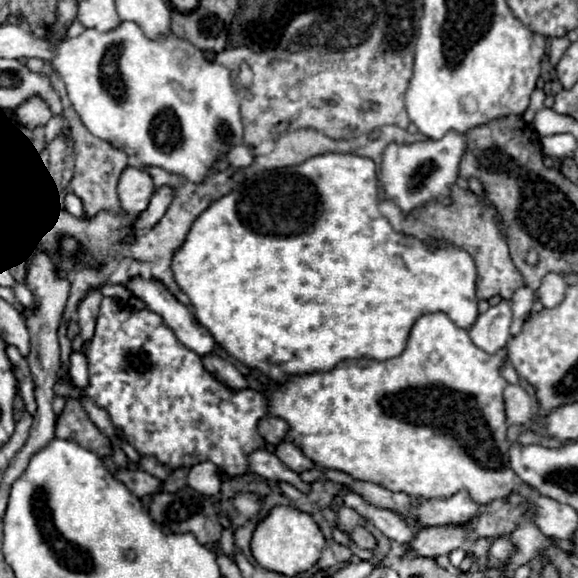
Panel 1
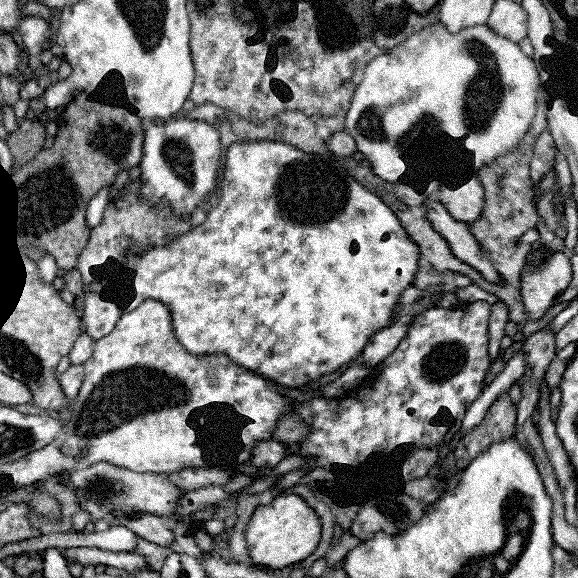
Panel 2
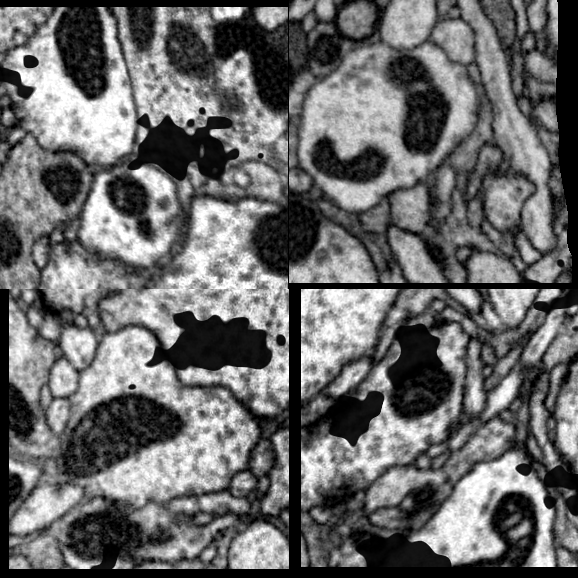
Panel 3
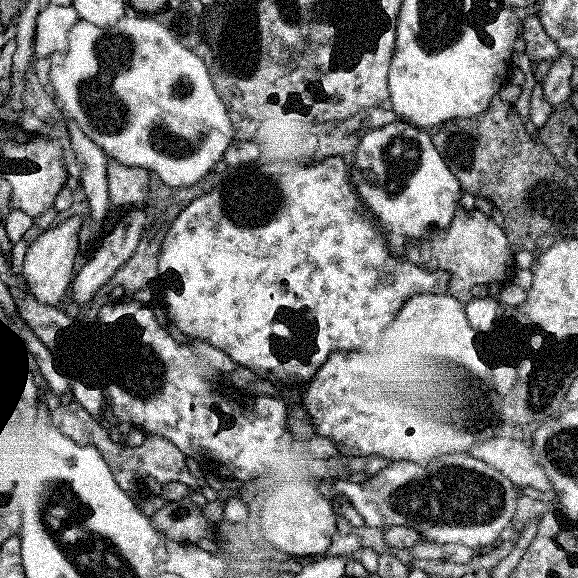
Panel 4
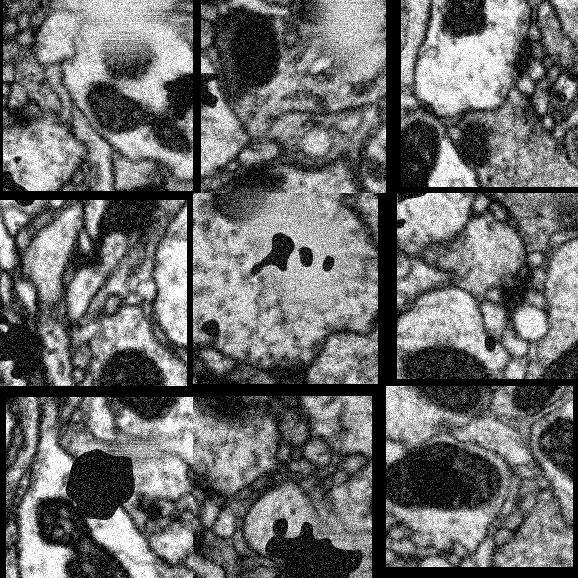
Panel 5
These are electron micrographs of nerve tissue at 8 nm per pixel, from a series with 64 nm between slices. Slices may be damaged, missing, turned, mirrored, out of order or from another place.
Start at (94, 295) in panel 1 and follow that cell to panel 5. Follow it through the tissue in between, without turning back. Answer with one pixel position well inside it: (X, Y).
(95, 408)

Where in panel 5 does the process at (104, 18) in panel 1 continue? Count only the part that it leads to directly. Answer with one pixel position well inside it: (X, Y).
(53, 44)

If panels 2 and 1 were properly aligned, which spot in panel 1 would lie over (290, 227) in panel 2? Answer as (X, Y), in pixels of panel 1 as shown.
(295, 240)

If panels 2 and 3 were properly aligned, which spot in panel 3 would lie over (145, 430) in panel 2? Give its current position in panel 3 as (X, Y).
(136, 465)

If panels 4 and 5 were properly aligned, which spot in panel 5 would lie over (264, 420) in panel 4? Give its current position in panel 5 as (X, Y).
(250, 425)

